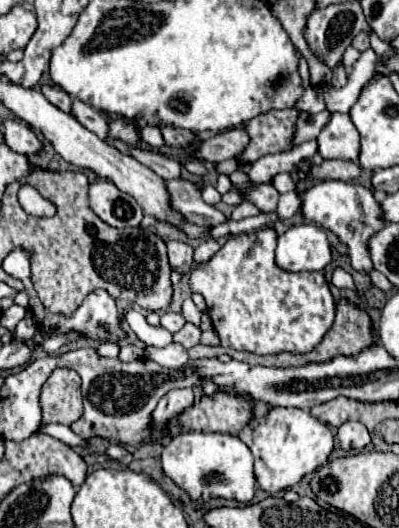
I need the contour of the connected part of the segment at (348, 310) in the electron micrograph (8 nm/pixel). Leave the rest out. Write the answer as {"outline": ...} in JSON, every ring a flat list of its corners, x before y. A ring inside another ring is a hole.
{"outline":[[341,300,337,304,337,316,335,316,335,322,331,326,331,330,323,336,323,340,307,354,291,354,291,352,279,352,279,354,269,354,269,356,257,356,253,352,237,352,237,350,231,350,231,348,223,348,223,346,203,346,203,344,197,344,189,350,189,356,191,358,219,358,221,354,229,354,231,358,235,360,241,360,241,362,247,362,247,364,261,364,261,366,275,366,275,368,281,368,281,366,303,366,303,364,309,364,309,362,325,362,329,358,333,358,335,354,347,354,347,356,355,356,357,352,361,352,363,348,371,346,375,340,375,332,373,332,373,322,371,318,367,316,367,312,363,310,357,310,353,304,349,304,347,300]]}

